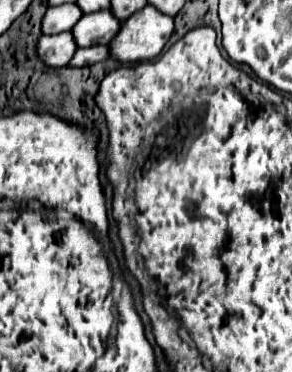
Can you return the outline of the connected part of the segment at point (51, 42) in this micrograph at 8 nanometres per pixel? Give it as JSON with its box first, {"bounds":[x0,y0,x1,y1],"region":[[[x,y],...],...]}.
{"bounds":[37,31,77,67],"region":[[[69,31],[59,35],[43,35],[37,41],[37,57],[49,67],[65,67],[67,59],[73,57],[75,49],[77,45]]]}

